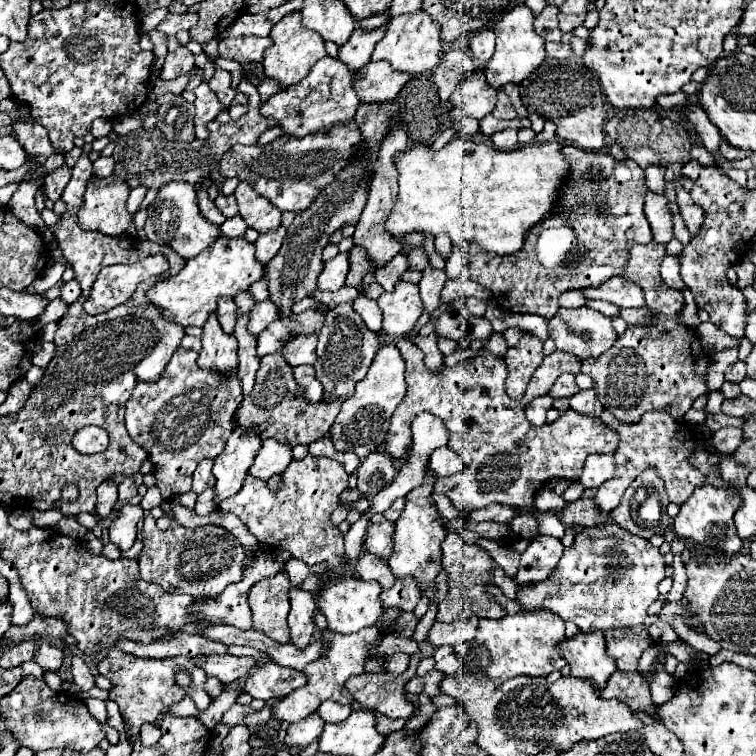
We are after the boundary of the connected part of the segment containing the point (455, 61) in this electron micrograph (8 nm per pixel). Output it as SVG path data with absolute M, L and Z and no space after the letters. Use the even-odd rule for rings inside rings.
M461 48L455 50L447 50L441 56L439 66L433 72L435 78L435 86L437 86L437 94L441 102L447 102L453 92L461 86L461 82L465 80L465 76L471 74L471 70L475 68L475 60Z

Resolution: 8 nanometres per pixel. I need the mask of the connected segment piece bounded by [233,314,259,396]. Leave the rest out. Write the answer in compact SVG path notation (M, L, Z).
M249 314L239 316L237 326L233 336L239 342L239 378L241 378L241 388L245 396L251 392L253 382L255 382L255 372L259 370L259 356L257 356L257 346L255 346L255 336L249 334L247 330L247 318Z

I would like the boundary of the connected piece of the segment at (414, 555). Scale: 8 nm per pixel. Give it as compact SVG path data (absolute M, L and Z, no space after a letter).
M427 468L427 476L423 486L411 490L405 498L405 510L401 514L401 518L397 520L397 530L395 530L395 548L393 548L393 556L389 558L389 566L391 572L397 578L405 578L411 576L415 578L421 596L429 598L429 604L435 600L435 592L437 592L437 576L441 572L441 542L445 538L445 528L441 526L441 518L439 512L435 510L435 506L429 502L431 496L431 488L433 488L433 474Z

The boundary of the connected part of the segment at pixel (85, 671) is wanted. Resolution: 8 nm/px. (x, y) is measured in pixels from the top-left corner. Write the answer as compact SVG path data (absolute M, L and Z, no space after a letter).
M75 656L73 658L73 664L71 664L71 674L73 674L73 682L83 690L91 690L95 686L95 676L89 668L89 664L81 658L81 656Z

